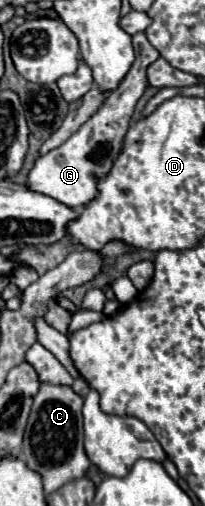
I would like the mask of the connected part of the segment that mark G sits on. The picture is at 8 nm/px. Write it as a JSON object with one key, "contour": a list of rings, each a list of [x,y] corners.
{"contour":[[[143,32],[133,36],[133,48],[135,48],[137,58],[129,74],[117,86],[117,90],[111,92],[107,102],[67,142],[47,152],[45,156],[37,158],[35,166],[27,174],[27,188],[31,188],[33,192],[51,196],[53,200],[59,200],[61,204],[67,204],[69,208],[81,208],[83,204],[87,204],[89,200],[97,196],[95,182],[109,172],[115,156],[119,154],[123,136],[129,128],[133,108],[147,88],[147,68],[159,58],[159,52],[149,44]]]}

